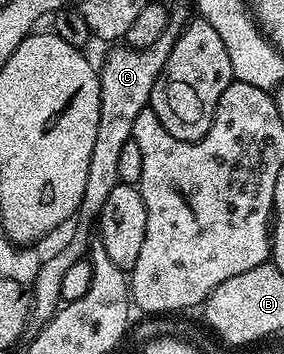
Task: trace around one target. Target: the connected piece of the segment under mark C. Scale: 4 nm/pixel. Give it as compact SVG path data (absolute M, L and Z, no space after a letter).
M171 26L151 47L138 50L128 46L117 46L113 53L99 64L101 78L101 113L99 114L99 130L95 130L95 146L91 149L91 166L87 166L87 186L83 186L83 198L75 213L77 233L58 250L54 256L46 255L41 261L39 274L31 285L31 316L34 321L44 322L57 314L62 307L61 291L63 290L63 274L67 274L70 266L75 266L87 252L91 237L89 227L98 223L103 202L107 202L111 190L121 183L119 178L119 157L123 145L133 138L135 118L144 108L149 107L149 95L155 86L155 78L163 70L167 58L177 39L178 29Z

